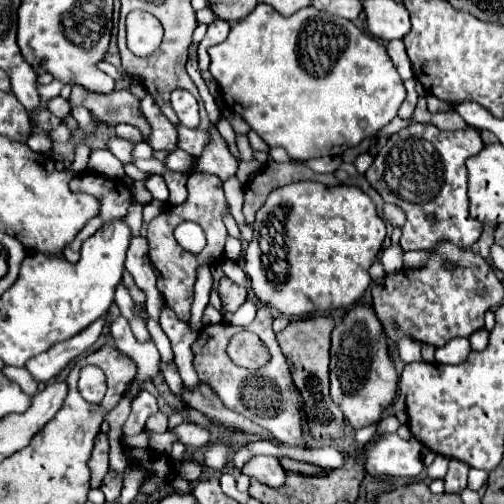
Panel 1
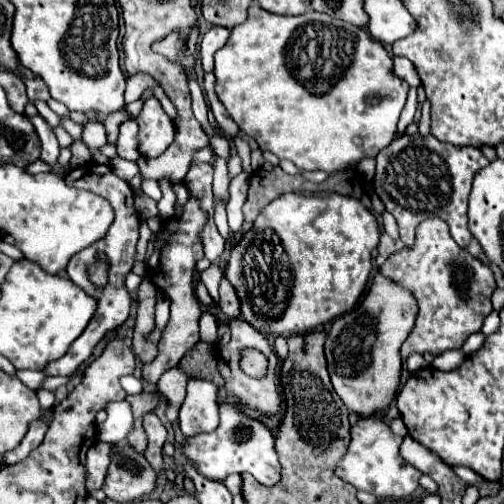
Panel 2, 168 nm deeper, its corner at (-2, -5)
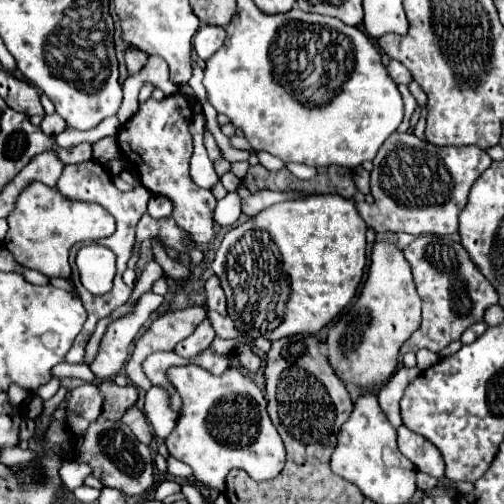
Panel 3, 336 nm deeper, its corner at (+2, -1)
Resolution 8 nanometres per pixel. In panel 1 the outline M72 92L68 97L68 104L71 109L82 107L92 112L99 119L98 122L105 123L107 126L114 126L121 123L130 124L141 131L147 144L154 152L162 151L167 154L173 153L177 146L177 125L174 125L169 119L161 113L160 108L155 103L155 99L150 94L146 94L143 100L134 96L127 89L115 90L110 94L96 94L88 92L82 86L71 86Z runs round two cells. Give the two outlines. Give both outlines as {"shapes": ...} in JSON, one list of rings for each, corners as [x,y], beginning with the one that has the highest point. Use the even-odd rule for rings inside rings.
{"shapes":[[[[82,86],[71,87],[72,92],[68,97],[71,109],[85,108],[99,119],[98,122],[105,123],[109,127],[117,127],[121,123],[130,124],[141,131],[145,140],[148,139],[150,127],[142,116],[140,99],[127,89],[114,89],[110,94],[96,94],[88,92]]],[[[146,94],[143,100],[140,100],[140,110],[150,127],[147,144],[154,152],[162,151],[167,154],[173,153],[177,146],[177,125],[174,125],[169,119],[161,113],[160,108],[155,103],[155,99],[150,94]]]]}

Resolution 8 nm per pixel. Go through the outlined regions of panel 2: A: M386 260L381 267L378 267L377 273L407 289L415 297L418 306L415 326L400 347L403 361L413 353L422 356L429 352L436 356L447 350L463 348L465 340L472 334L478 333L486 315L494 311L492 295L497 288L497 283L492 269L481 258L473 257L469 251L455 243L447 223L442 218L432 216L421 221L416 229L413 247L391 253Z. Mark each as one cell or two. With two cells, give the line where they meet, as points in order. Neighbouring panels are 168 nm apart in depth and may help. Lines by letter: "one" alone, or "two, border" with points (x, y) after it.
A: one

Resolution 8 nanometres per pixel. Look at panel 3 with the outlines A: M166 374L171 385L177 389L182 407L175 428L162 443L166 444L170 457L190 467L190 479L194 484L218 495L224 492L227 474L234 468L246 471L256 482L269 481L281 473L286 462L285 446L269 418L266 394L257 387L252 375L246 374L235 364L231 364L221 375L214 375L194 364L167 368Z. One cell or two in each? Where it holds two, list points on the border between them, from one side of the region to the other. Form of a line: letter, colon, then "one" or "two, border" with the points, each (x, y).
A: one

